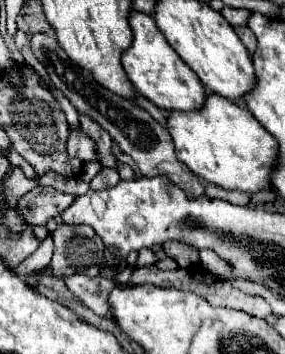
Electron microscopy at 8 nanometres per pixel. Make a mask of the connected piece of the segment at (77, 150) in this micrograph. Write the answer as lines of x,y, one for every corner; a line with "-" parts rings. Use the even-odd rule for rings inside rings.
70,131
68,155
70,155
70,157
78,157
82,163
88,163
88,161
96,161
96,159
98,159
94,141
92,141
88,135
76,133
76,131

